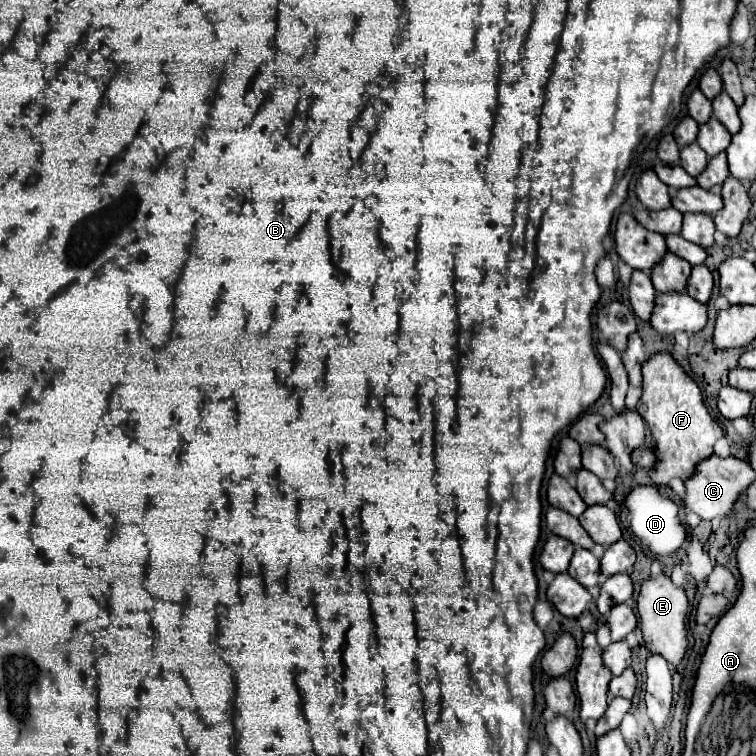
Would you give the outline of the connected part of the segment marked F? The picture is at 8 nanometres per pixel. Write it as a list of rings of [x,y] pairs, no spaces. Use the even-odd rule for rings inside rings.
[[[668,352],[652,354],[642,366],[642,374],[644,392],[636,410],[646,420],[654,438],[656,464],[650,470],[650,476],[656,486],[668,486],[672,478],[684,482],[688,476],[696,474],[696,466],[702,460],[714,454],[714,444],[724,436],[724,432],[704,406],[702,390],[696,380],[692,380]]]

